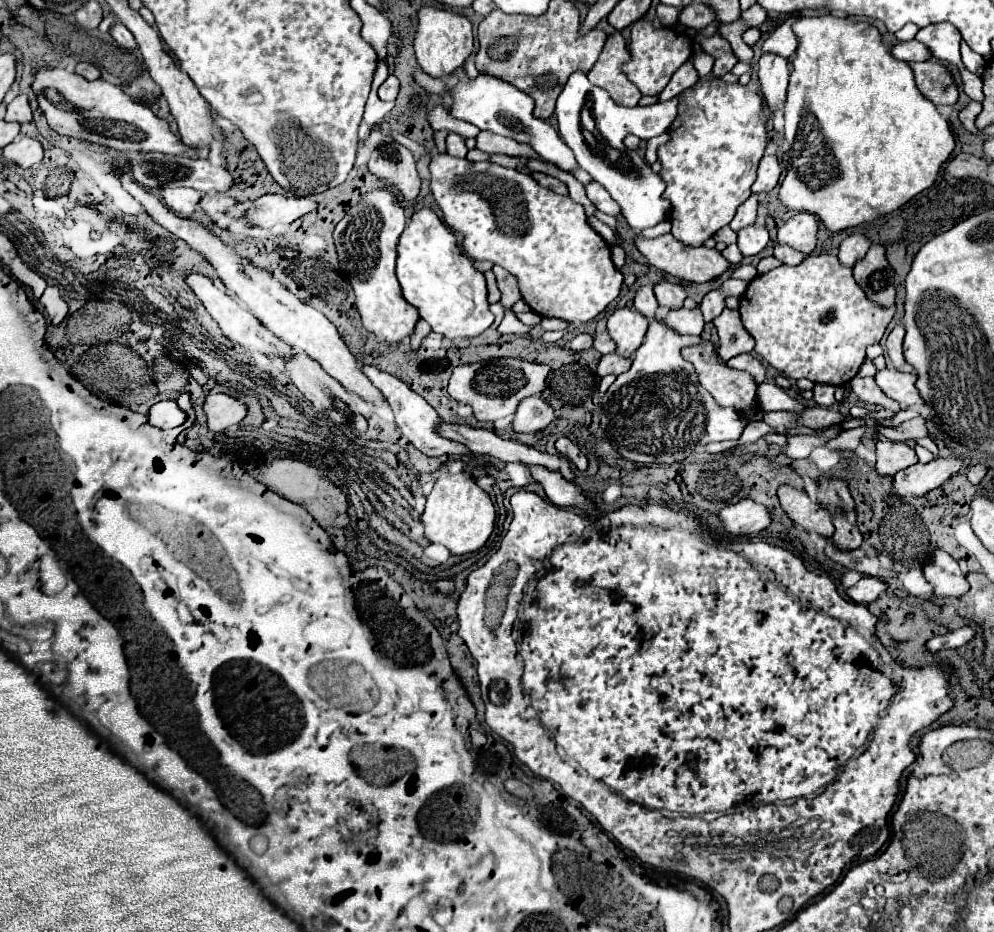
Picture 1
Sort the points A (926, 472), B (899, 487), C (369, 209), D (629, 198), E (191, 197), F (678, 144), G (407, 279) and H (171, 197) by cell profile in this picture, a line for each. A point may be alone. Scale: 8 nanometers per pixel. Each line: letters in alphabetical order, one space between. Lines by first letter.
A B
C
D
E H
F
G

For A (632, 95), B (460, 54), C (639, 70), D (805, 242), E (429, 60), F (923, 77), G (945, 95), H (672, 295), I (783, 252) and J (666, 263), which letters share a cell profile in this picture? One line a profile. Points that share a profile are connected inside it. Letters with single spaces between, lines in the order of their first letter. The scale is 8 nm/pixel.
A
B E
C
D
F G
H
I
J

